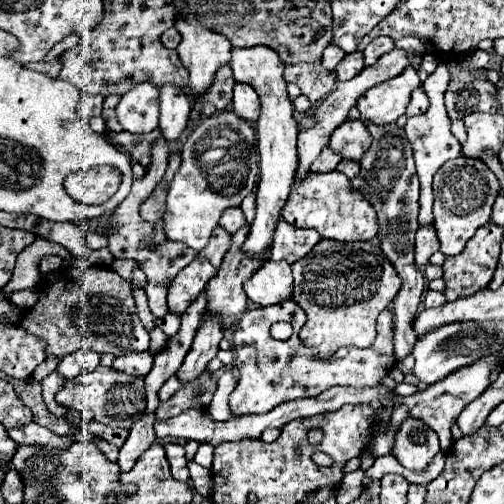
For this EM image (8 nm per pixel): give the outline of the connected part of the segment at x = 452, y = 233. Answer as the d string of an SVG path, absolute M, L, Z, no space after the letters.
M472 157L450 159L438 169L434 177L434 227L440 239L440 251L444 255L462 253L466 241L490 221L492 205L500 193L496 175L486 167L484 161L472 161Z

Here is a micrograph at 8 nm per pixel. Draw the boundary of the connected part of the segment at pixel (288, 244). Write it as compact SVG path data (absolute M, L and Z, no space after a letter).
M280 221L274 233L270 259L272 261L288 261L294 263L302 259L306 253L312 251L312 247L320 241L320 235L312 229L298 229L294 225L288 225L286 221Z

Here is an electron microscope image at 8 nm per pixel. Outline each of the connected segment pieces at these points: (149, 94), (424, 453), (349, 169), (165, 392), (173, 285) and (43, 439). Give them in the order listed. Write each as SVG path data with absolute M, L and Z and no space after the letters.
M144 81L132 85L116 107L120 125L130 133L150 133L158 127L158 89Z
M412 417L402 423L392 449L400 465L412 471L424 471L438 451L438 435L426 423Z
M342 159L340 163L338 163L338 167L336 167L336 171L340 171L340 173L344 173L348 179L354 179L356 177L356 173L360 171L360 165L356 165L356 163L352 163L352 161L348 161L348 159Z
M172 377L172 379L168 379L164 385L162 385L162 389L160 389L160 401L164 403L164 401L168 401L178 389L182 387L182 383L180 383L180 379L178 377Z
M194 257L192 263L188 263L178 273L178 277L170 281L168 309L172 313L184 313L184 309L206 289L208 281L214 275L216 275L216 269L210 265L210 261Z
M30 421L28 425L16 425L16 429L8 429L8 437L12 437L18 445L36 443L36 445L50 445L56 449L68 447L72 443L72 437L60 437L34 421Z

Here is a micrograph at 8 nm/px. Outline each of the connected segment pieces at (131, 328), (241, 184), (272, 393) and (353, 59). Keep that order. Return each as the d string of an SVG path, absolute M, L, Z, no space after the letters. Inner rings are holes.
M92 265L84 271L64 267L56 279L38 285L40 299L20 311L24 315L18 325L30 335L46 341L46 357L64 357L76 349L92 349L96 353L134 353L148 351L148 331L138 319L130 283L104 265Z
M232 111L206 117L186 139L182 149L182 165L174 175L168 191L166 213L162 227L166 239L180 241L194 251L200 251L218 225L226 207L238 207L252 191L258 177L256 135L248 121Z
M292 299L280 301L276 305L268 307L256 307L256 309L246 309L244 317L234 327L232 335L232 349L236 355L236 367L240 371L240 381L236 389L230 395L230 409L236 415L248 415L248 413L268 413L272 407L294 401L294 399L304 399L304 397L316 397L324 389L334 387L334 385L350 385L350 387L374 387L380 383L384 375L390 373L394 359L392 359L392 335L394 335L394 321L392 313L386 309L380 313L378 321L382 321L382 329L378 329L376 341L368 349L358 349L358 347L344 347L336 351L334 357L330 359L318 359L312 349L304 347L298 331L306 323L306 313L300 309L298 303ZM278 321L286 321L294 327L294 333L288 341L278 341L272 339L270 327Z
M348 53L348 55L336 65L334 73L336 73L336 79L338 79L338 81L348 81L348 79L352 79L354 75L358 75L362 69L364 69L364 57L362 57L362 53Z

